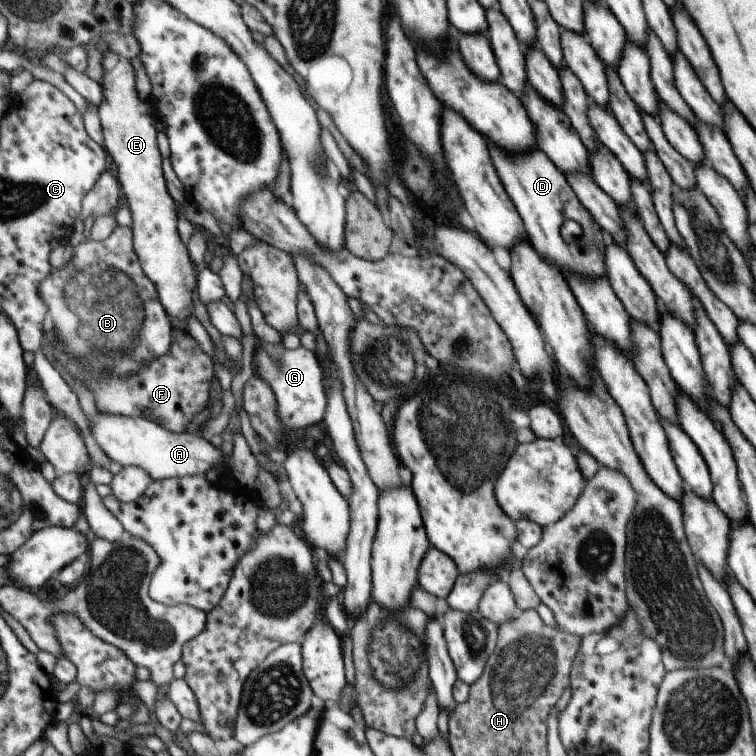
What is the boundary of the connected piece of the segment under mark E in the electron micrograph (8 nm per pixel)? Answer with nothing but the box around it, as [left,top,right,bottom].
[98,51,195,330]

